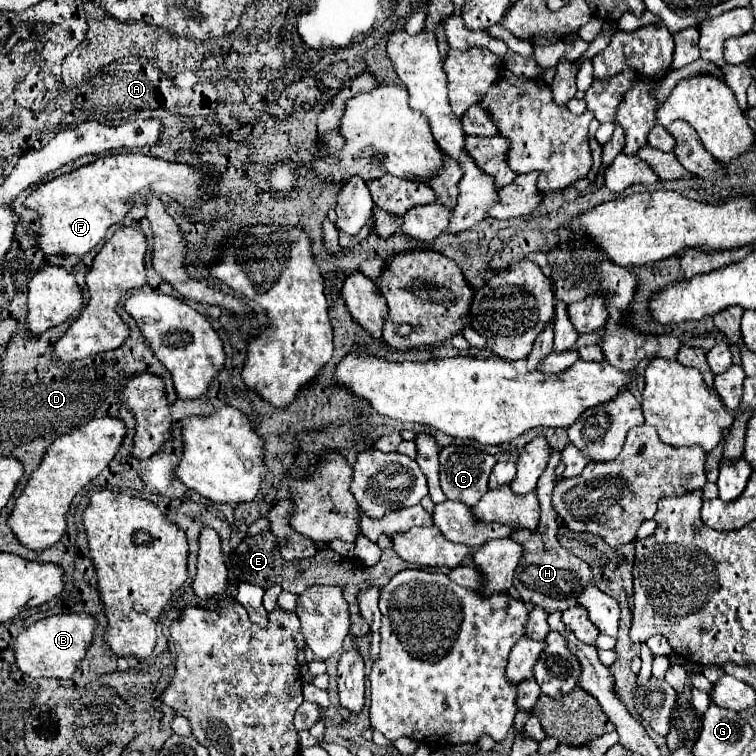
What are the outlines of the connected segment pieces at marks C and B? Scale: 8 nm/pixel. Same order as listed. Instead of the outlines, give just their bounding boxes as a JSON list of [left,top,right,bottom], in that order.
[[440,445,496,505],[12,613,96,679]]

